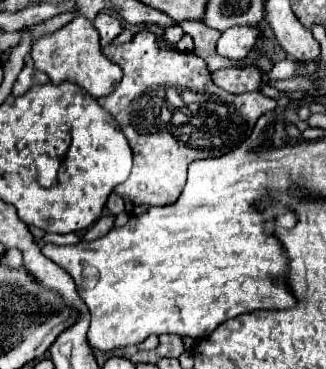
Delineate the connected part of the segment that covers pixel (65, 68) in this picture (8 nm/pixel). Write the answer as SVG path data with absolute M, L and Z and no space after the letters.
M82 16L74 18L58 32L38 38L32 46L30 56L34 60L34 68L38 68L40 72L46 72L50 76L50 82L54 82L54 84L60 84L64 80L76 82L94 98L112 94L122 80L122 68L102 54L98 30L92 26L90 20L86 20Z

